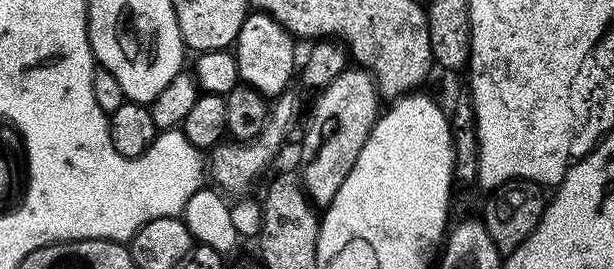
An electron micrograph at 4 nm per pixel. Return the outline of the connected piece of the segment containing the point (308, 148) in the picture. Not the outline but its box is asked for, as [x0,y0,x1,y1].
[299,65,379,208]

